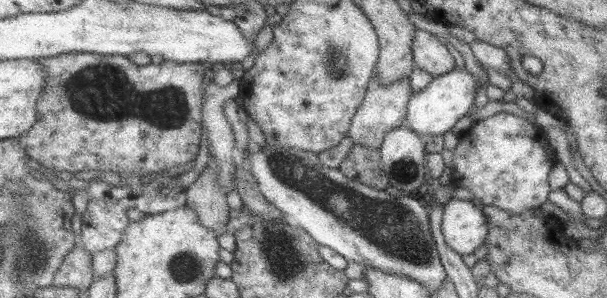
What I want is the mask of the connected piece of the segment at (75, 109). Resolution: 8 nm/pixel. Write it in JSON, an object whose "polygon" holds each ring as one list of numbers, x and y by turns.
{"polygon":[[64,53,53,58,42,58,39,61,45,71,47,71,48,84,46,85,44,94,40,97,38,104,38,122,30,129,29,132,19,137,23,149,28,156,34,161,43,165,48,170,58,169,69,172,81,170,98,170,113,171,121,174,132,174,139,170,144,175,151,172,157,173,165,170,179,171,189,169,201,149,201,141,203,141,203,124,204,124,204,103,206,102,206,84,205,84,205,65,201,62,177,64,177,62,164,61,159,65,145,65,139,67,135,65,129,57,124,55,101,55,100,53]]}

